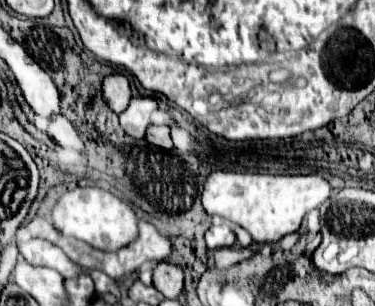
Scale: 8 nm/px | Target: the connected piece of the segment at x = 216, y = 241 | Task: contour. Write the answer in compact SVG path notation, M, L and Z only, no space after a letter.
M213 225L205 233L205 241L209 249L221 249L221 247L233 247L237 243L237 237L229 225Z

